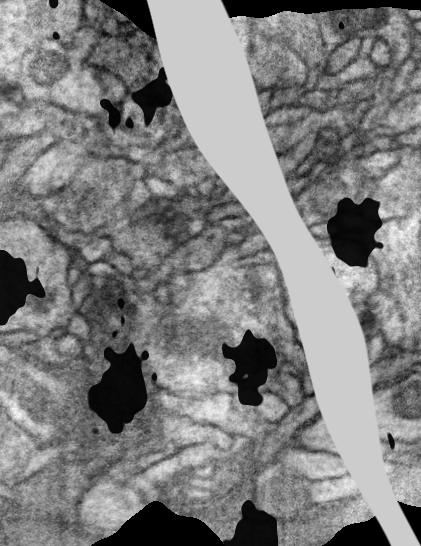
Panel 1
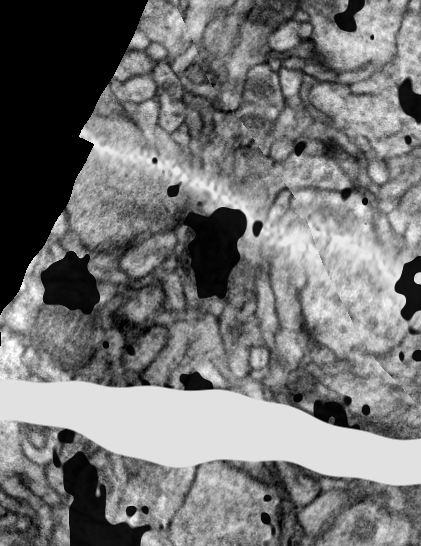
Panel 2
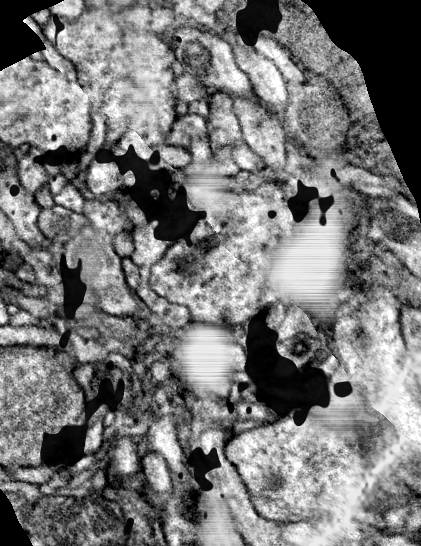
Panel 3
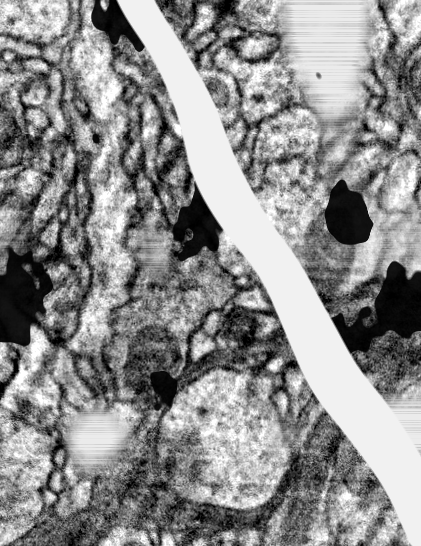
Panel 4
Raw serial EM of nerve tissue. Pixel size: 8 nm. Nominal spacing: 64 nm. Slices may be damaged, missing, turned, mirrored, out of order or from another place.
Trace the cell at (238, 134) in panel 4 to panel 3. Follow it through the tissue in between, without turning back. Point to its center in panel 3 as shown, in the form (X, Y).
(109, 214)

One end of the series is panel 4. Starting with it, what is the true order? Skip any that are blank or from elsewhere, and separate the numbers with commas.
4, 1, 2, 3

